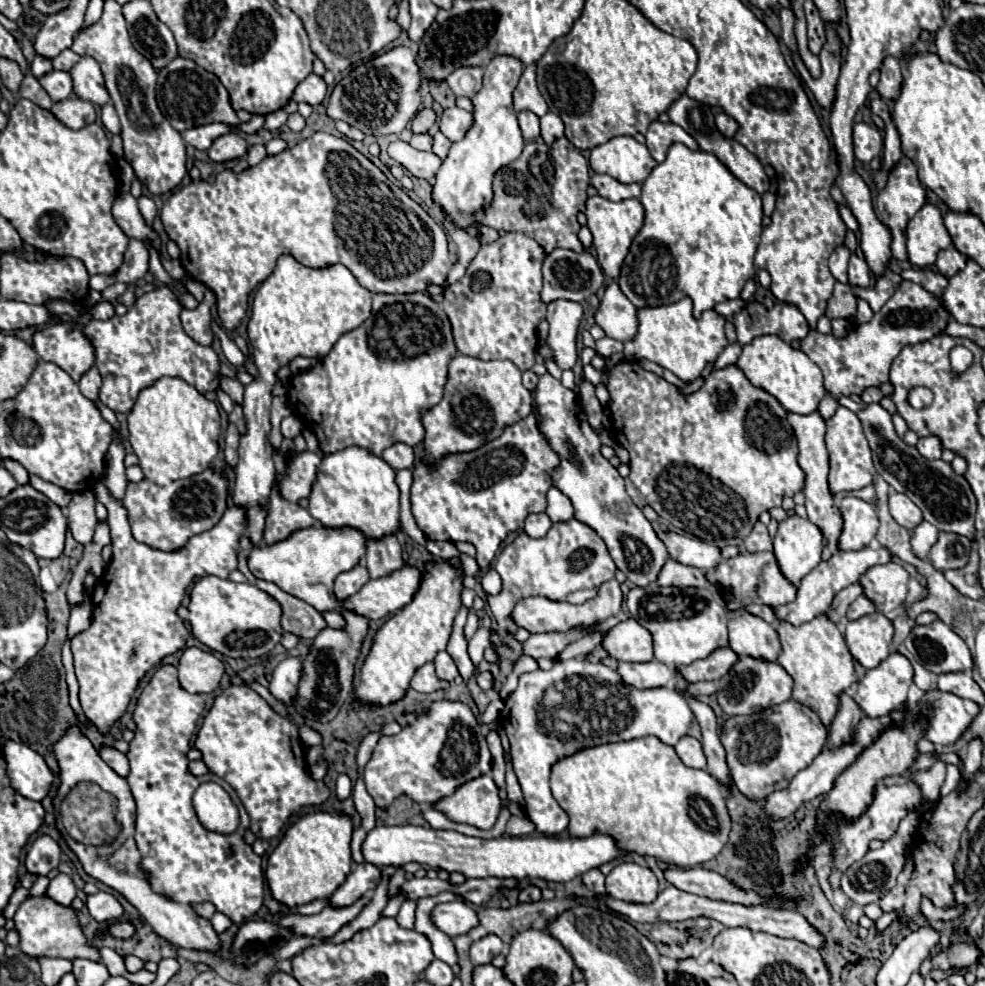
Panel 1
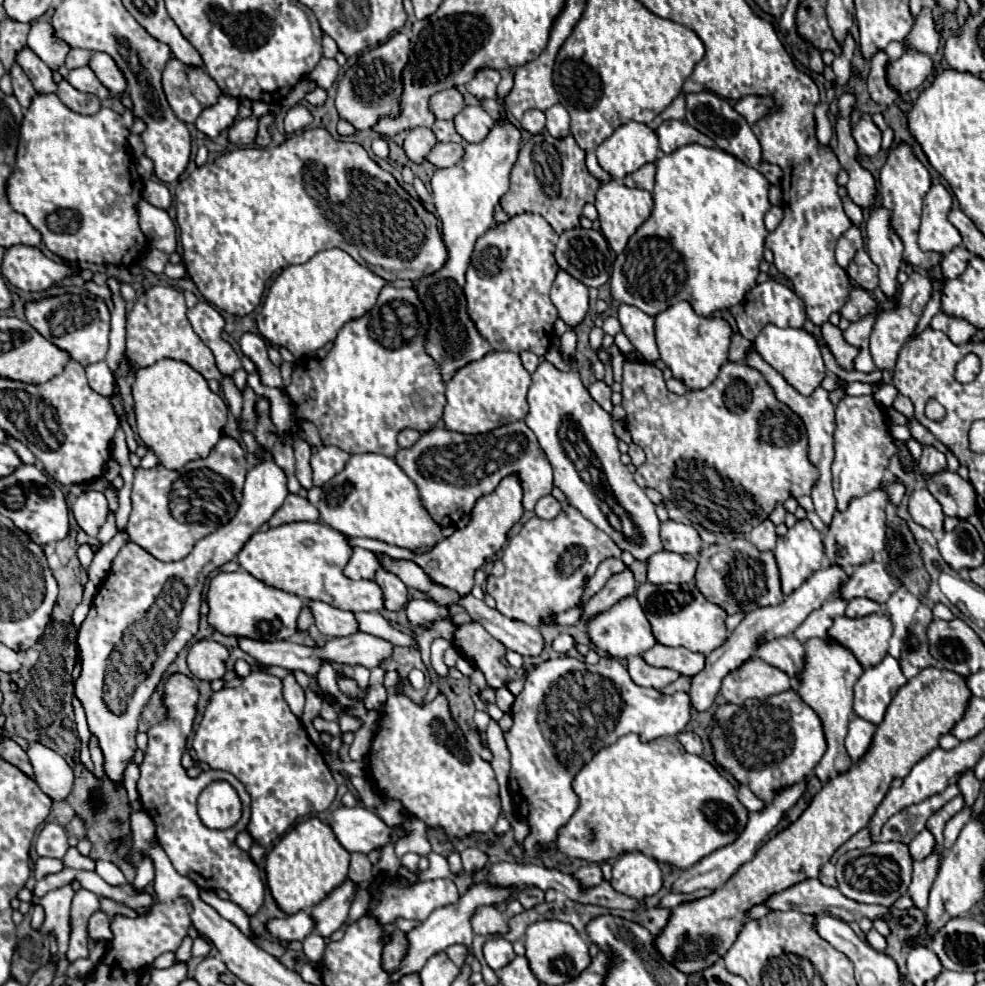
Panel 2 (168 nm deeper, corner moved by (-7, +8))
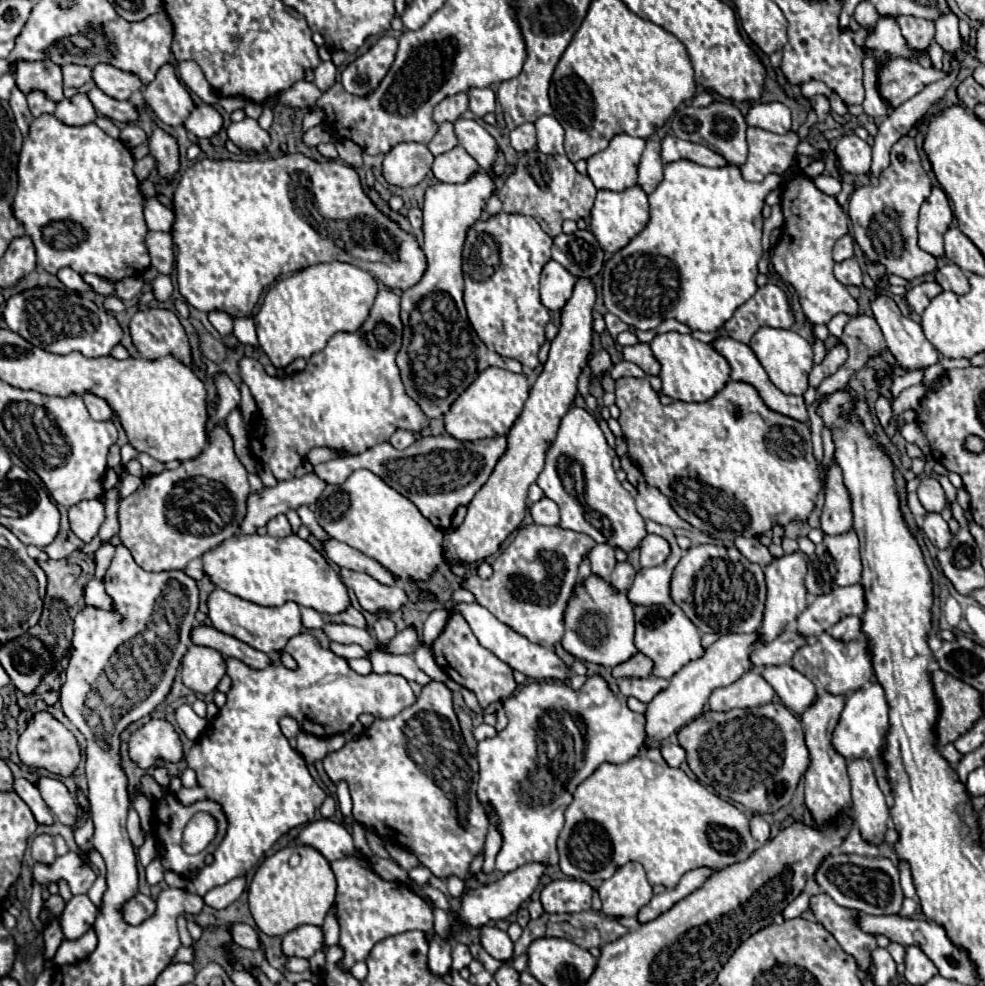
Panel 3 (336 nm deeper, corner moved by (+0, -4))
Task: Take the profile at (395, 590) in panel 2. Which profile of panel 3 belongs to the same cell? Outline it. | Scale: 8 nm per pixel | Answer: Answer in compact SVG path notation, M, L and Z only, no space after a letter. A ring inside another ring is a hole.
M380 615L380 619L374 623L374 635L380 645L386 645L396 635L396 623L388 619L388 615Z

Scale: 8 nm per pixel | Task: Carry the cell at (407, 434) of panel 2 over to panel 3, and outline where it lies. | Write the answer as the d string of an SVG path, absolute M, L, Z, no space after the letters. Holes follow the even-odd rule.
M396 431L396 433L390 437L390 445L396 447L396 449L406 449L406 447L410 447L414 441L416 441L416 437L414 437L412 433L408 433L408 431Z

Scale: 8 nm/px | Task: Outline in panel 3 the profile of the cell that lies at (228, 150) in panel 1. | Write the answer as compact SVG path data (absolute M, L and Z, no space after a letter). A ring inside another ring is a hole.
M246 117L240 123L232 123L228 129L228 139L242 151L262 151L270 143L268 131L264 131L256 119Z

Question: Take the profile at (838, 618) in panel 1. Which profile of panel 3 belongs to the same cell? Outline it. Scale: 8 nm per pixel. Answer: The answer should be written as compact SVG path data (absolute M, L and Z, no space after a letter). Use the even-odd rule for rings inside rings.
M786 629L774 641L770 641L770 643L766 643L754 651L754 655L750 657L752 665L754 667L766 667L766 665L790 663L794 653L806 643L808 643L808 639L802 637L798 631Z

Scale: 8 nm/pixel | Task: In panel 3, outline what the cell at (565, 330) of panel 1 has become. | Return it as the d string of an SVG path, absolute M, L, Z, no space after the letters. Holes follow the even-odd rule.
M550 261L544 267L542 279L540 279L542 305L550 311L562 311L574 293L574 285L576 285L576 279L560 263Z

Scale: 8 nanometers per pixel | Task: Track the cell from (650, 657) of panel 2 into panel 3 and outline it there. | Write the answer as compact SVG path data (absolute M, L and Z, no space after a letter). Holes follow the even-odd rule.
M636 653L626 663L620 663L618 667L614 667L612 675L616 679L620 679L620 677L650 677L652 671L654 671L654 661L642 653Z

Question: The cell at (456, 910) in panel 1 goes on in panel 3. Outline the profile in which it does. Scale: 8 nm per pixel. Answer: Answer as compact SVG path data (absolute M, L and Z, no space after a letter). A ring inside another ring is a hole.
M484 925L480 929L480 943L498 961L508 961L512 957L514 945L512 945L508 933L502 931L502 929L498 929L498 927Z

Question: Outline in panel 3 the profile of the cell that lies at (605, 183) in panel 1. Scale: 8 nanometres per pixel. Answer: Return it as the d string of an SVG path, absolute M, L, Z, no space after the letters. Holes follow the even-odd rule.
M646 141L646 149L642 153L640 165L638 165L638 187L644 189L646 195L650 195L658 183L662 181L662 161L658 151L658 141Z

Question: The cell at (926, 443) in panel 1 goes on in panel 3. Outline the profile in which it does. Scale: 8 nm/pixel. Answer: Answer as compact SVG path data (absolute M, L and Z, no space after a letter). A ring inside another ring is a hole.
M922 477L918 485L918 499L926 511L940 513L946 507L946 495L942 485L932 477Z

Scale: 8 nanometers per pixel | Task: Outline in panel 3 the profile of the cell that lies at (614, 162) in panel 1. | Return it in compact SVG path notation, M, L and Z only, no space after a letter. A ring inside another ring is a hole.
M618 133L610 145L588 159L588 177L596 189L624 191L636 185L636 169L646 141Z

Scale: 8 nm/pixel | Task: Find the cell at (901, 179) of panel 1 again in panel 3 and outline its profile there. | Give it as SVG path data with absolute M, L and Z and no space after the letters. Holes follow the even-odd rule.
M906 135L892 145L890 165L878 175L878 185L858 187L850 197L848 215L852 219L854 237L868 259L874 259L876 255L876 259L886 265L888 275L900 275L910 281L936 269L936 259L916 243L918 209L930 195L930 189L932 185L922 169L914 139Z

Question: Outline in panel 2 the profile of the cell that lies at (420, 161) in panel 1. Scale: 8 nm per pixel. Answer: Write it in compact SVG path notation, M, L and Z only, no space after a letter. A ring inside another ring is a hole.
M437 143L427 161L431 161L435 167L453 167L461 161L461 155L465 155L463 145L459 143Z

